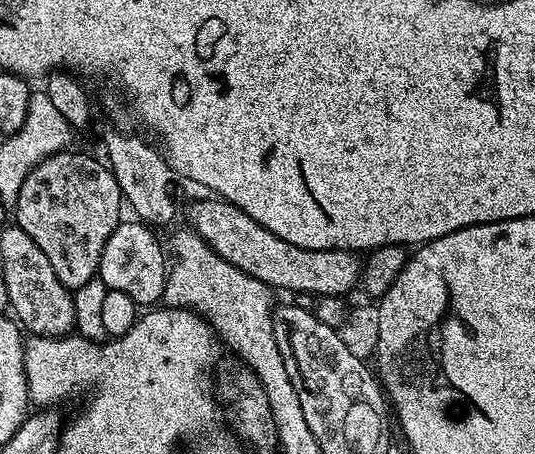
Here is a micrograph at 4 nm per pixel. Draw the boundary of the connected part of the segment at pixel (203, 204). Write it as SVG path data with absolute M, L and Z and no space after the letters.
M204 196L188 206L187 225L201 234L234 268L242 268L254 280L262 280L262 284L271 286L273 291L292 290L293 295L313 294L341 297L347 296L360 285L361 259L350 250L311 250L298 248L298 244L290 244L282 240L282 236L274 236L270 228L262 228L242 208L225 202L215 196Z

